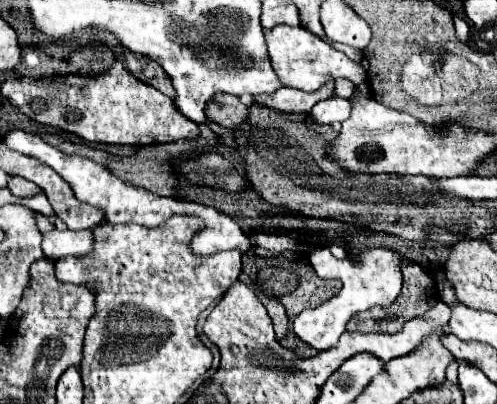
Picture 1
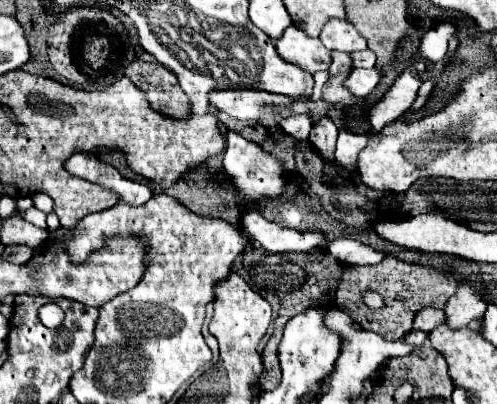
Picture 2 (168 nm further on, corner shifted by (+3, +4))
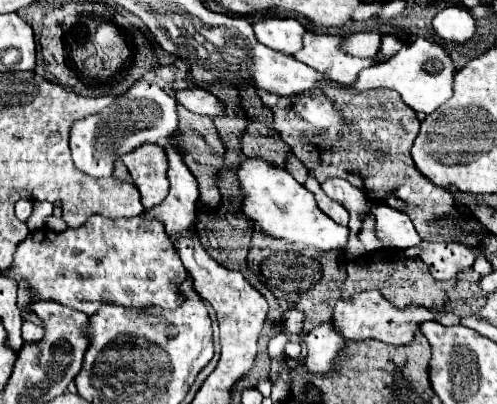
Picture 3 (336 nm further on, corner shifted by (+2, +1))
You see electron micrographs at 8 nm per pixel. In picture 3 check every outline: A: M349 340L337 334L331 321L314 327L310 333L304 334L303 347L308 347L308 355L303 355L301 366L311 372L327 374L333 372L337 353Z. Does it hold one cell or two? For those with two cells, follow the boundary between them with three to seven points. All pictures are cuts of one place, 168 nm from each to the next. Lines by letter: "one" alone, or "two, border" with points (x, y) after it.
A: one

